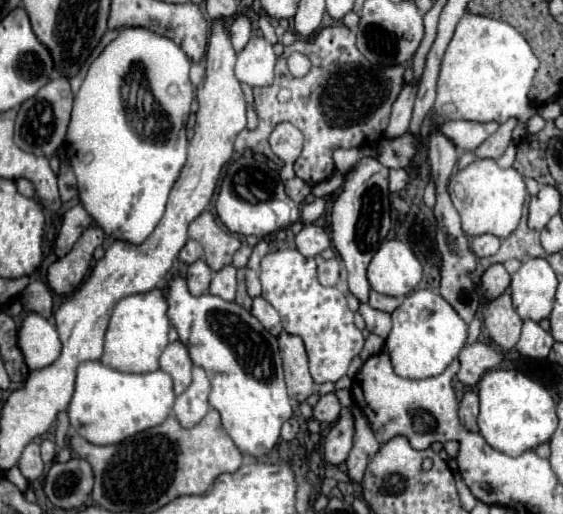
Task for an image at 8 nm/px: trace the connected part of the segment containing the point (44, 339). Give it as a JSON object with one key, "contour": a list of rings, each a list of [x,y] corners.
{"contour":[[[29,312],[23,318],[17,334],[17,344],[21,346],[29,370],[49,366],[61,352],[57,328],[37,312]]]}

